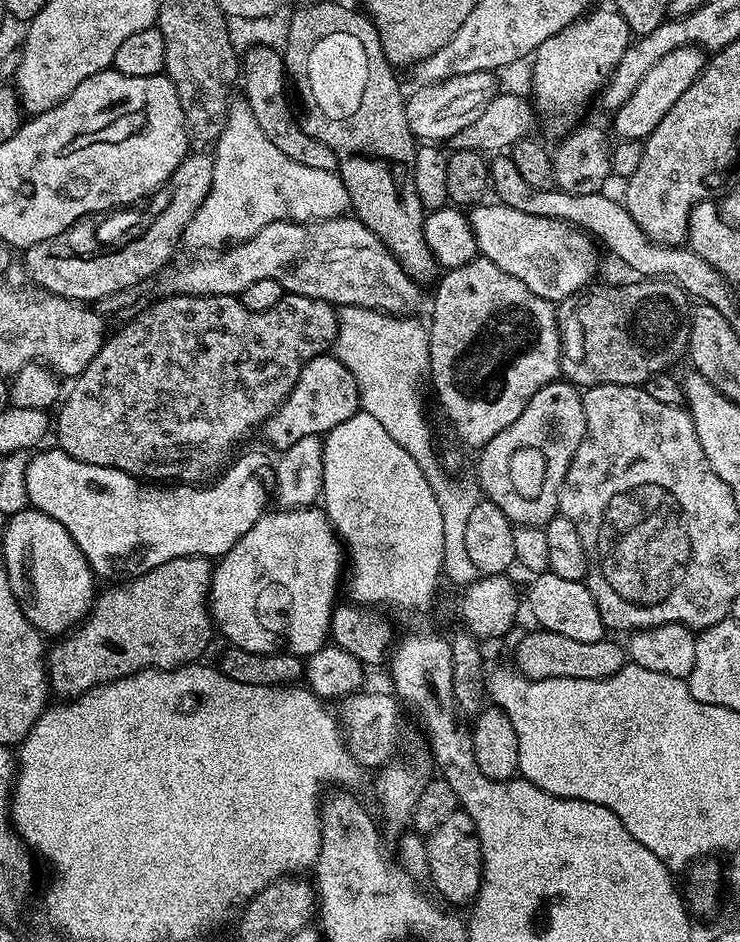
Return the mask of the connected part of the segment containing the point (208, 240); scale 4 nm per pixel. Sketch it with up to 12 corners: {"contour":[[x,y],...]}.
{"contour":[[228,101],[212,185],[182,244],[216,250],[270,222],[333,220],[339,171],[286,158]]}

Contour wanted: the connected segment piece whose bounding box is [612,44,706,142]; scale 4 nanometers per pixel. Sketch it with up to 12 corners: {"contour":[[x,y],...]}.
{"contour":[[670,50],[615,109],[620,140],[647,140],[704,73],[706,56]]}

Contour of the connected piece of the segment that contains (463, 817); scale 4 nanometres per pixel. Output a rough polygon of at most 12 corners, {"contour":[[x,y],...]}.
{"contour":[[470,814],[427,833],[428,871],[449,905],[471,905],[484,881]]}

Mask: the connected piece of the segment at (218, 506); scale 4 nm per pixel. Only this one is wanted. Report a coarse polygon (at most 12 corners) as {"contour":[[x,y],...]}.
{"contour":[[58,446],[29,505],[100,578],[225,556],[276,486],[248,452],[209,488],[145,482]]}

